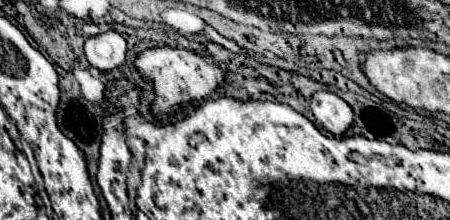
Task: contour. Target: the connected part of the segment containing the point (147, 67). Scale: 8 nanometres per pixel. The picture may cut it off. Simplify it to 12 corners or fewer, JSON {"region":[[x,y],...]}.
{"region":[[146,48],[134,68],[154,86],[156,120],[200,102],[226,72],[194,50]]}

